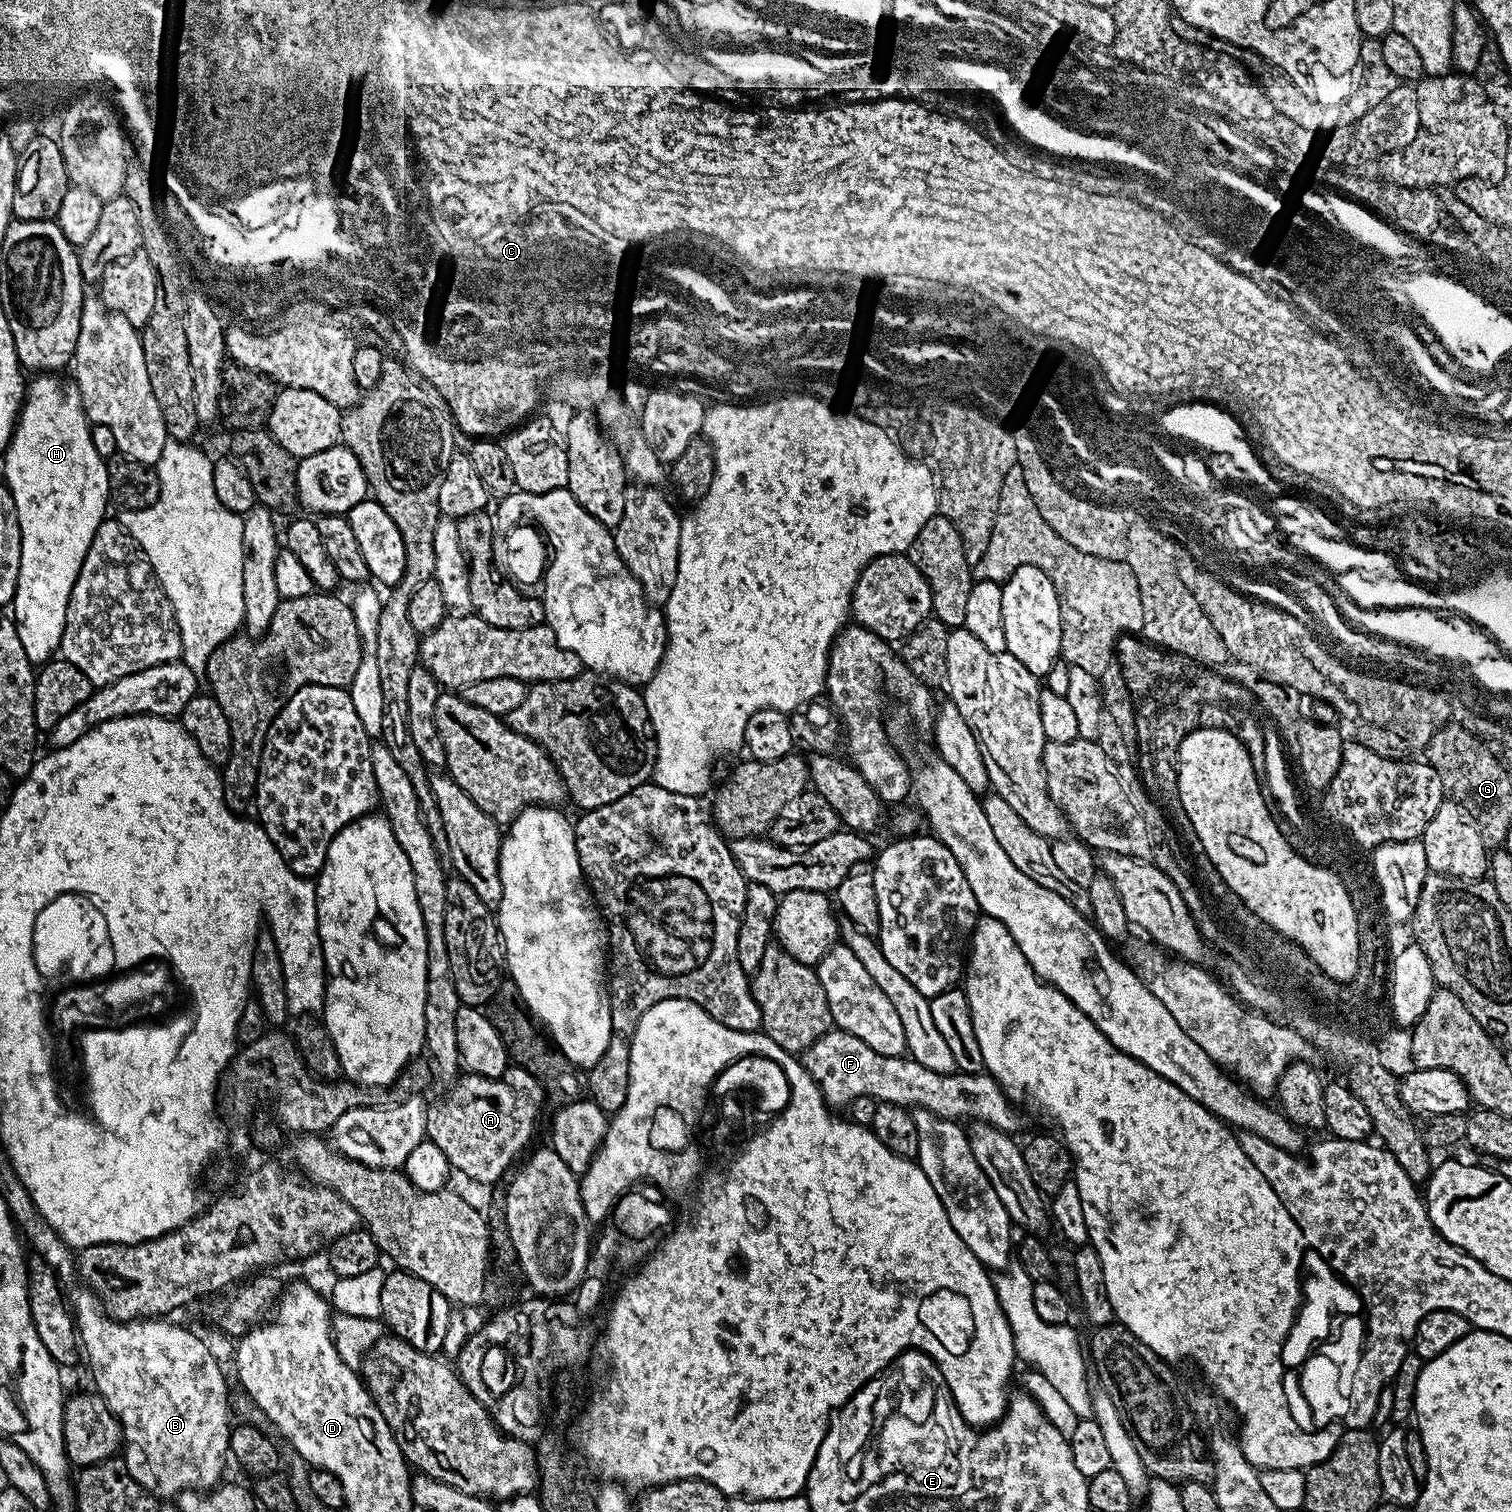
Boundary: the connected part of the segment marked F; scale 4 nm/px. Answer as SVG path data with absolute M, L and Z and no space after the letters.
M827 1032L802 1053L802 1063L822 1090L824 1100L836 1110L862 1095L870 1095L885 1104L900 1104L909 1110L925 1108L946 1119L957 1122L968 1119L968 1122L989 1124L1009 1134L1016 1134L1020 1128L1019 1110L994 1077L970 1072L935 1073L911 1058L878 1054L878 1050L870 1050L862 1038L854 1038L849 1032Z

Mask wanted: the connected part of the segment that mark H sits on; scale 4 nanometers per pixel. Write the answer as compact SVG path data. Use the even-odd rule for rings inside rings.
M40 374L36 381L29 383L26 388L24 407L20 409L20 416L16 420L16 429L12 435L12 441L8 449L2 453L4 460L3 483L8 485L10 494L14 498L14 507L18 510L18 526L22 530L22 562L18 570L18 586L10 605L10 615L16 621L18 638L22 642L22 650L26 650L26 658L34 666L43 665L57 655L62 638L62 630L66 626L66 606L70 602L70 594L74 590L74 582L78 578L78 570L82 570L82 562L86 562L86 550L90 550L90 542L94 542L94 534L98 526L106 519L107 508L110 508L108 492L108 466L105 457L98 454L98 450L92 441L93 425L88 415L84 413L84 403L80 397L78 386L71 380L64 380L60 384L61 377L56 374Z

